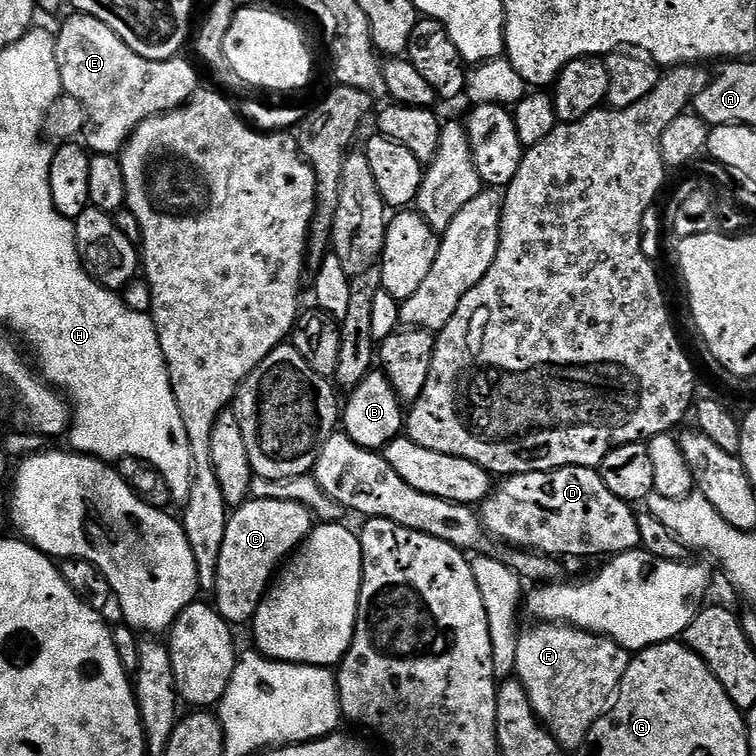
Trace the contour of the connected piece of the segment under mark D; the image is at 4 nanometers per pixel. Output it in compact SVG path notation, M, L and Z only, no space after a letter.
M555 468L553 472L523 472L501 479L479 505L478 515L489 537L497 536L505 545L540 552L544 556L611 558L640 548L640 531L633 505L610 494L595 468Z

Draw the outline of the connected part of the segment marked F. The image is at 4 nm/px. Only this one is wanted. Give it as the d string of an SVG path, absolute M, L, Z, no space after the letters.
M537 623L529 632L521 631L517 642L517 666L515 679L519 680L530 700L530 706L536 711L541 724L545 725L552 737L565 750L576 750L583 745L588 731L608 711L622 678L628 669L630 653L609 636L600 636L596 632L584 632L570 624Z

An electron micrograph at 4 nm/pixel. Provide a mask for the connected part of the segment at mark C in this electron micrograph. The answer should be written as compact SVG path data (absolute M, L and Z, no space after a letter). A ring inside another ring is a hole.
M249 498L228 517L226 538L222 538L222 554L218 554L218 570L214 589L214 607L220 617L233 626L247 625L256 615L261 600L265 599L278 569L303 544L314 527L314 513L311 508L293 500L257 500Z

